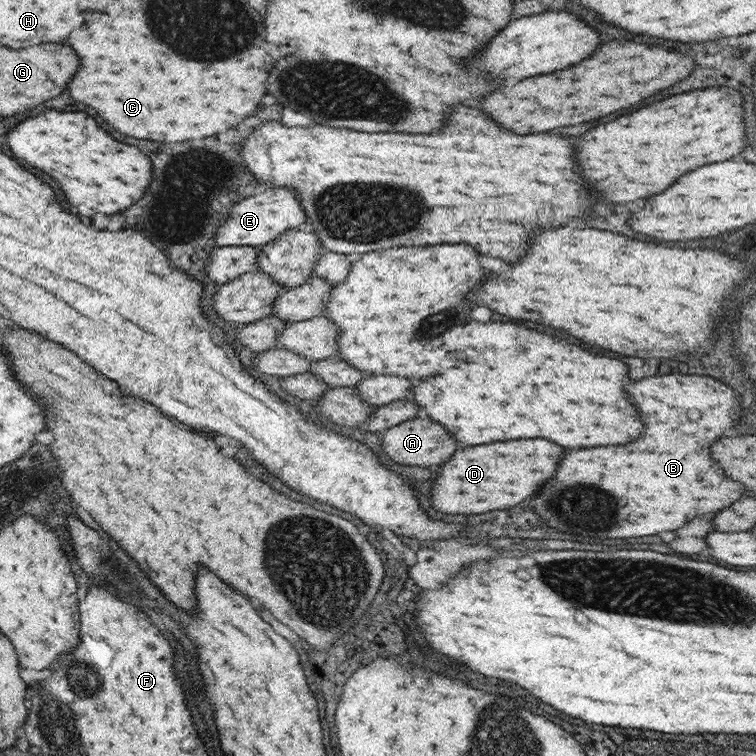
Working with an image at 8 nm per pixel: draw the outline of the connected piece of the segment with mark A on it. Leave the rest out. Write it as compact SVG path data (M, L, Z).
M427 418L405 420L383 431L379 437L381 437L381 450L387 454L389 460L409 466L441 464L443 460L449 460L449 456L457 450L455 438L451 438L441 424L435 424L433 420L429 422Z

